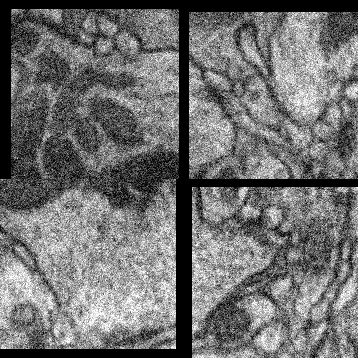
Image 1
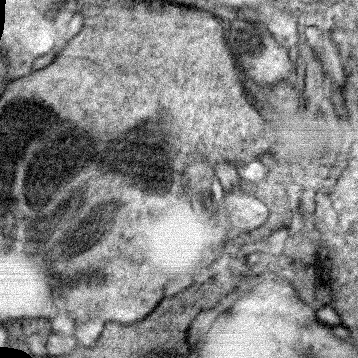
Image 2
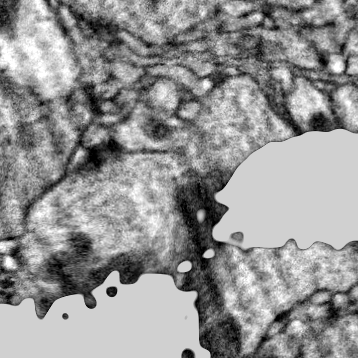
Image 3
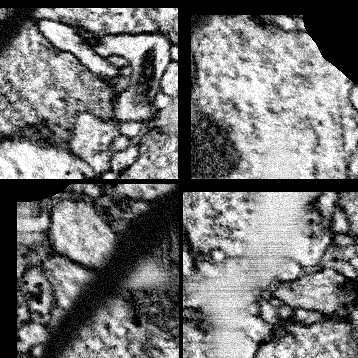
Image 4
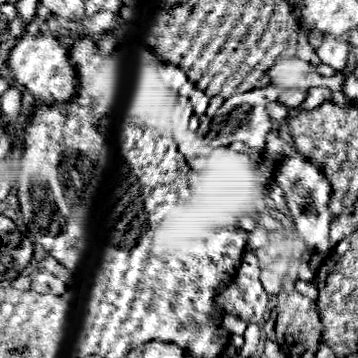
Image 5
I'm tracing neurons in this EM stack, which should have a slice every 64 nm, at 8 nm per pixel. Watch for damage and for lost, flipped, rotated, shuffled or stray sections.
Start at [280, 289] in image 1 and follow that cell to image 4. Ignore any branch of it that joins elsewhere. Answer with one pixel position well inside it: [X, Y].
[290, 271]

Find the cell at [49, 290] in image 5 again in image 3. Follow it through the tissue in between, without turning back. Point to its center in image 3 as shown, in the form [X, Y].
[281, 346]

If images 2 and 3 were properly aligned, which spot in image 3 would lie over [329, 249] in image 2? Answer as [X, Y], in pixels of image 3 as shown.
[125, 30]

